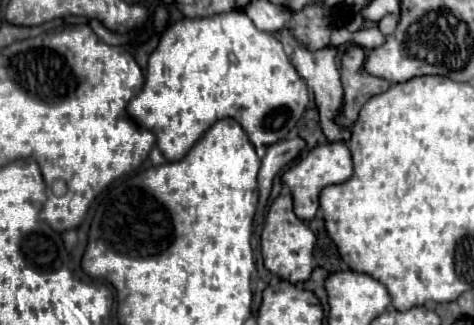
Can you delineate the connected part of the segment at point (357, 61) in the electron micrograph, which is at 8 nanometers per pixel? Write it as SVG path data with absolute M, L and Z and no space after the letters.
M353 46L355 50L347 50L343 58L343 68L341 68L341 82L345 88L345 98L343 98L343 116L339 114L337 122L345 128L353 126L361 106L371 98L389 88L389 82L383 78L369 76L363 72L363 50L359 46Z

